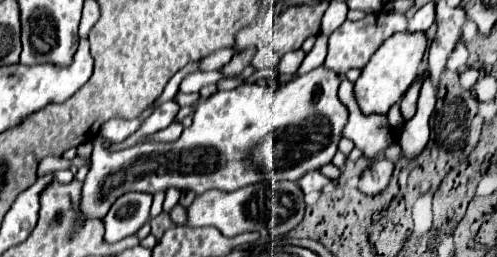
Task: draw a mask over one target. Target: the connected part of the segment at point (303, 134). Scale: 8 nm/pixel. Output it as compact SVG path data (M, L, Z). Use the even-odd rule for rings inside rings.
M318 66L304 76L296 76L284 86L272 90L260 84L242 84L230 92L218 92L212 98L198 104L194 112L194 122L190 128L182 132L182 136L172 142L140 142L132 148L124 148L118 152L110 152L102 148L98 140L92 140L92 166L82 184L80 192L80 220L104 218L108 208L126 192L158 192L170 186L178 190L194 190L202 194L206 190L234 190L246 184L256 184L262 180L300 180L306 172L318 170L328 164L336 154L336 146L340 142L342 124L346 124L346 108L338 100L340 76L328 70L326 66ZM262 148L270 156L270 162L262 162Z

